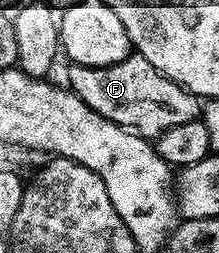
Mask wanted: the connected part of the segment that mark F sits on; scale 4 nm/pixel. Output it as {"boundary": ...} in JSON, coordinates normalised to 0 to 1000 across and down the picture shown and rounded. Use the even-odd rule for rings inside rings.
{"boundary":[[[594,217],[562,233],[562,249],[489,265],[320,253],[311,269],[311,348],[379,391],[416,439],[667,549],[712,549],[744,518],[817,502],[817,486],[872,486],[922,458],[922,403],[872,360],[763,312],[763,296],[689,265],[689,249],[639,217]]]}

